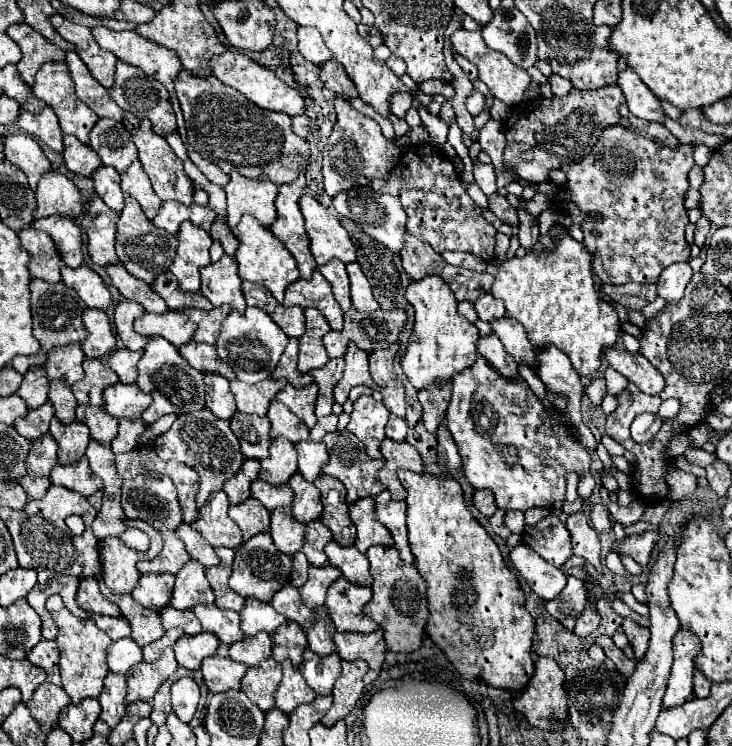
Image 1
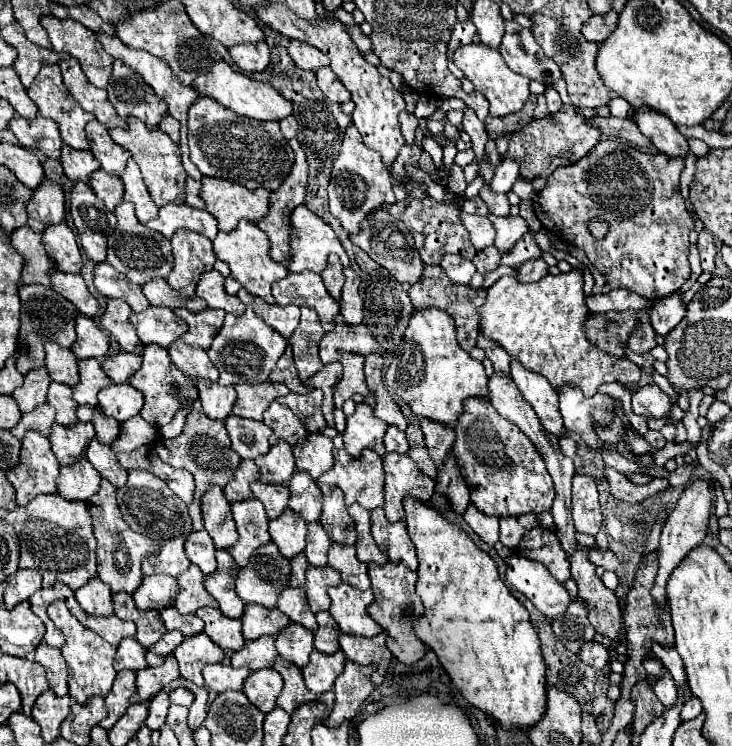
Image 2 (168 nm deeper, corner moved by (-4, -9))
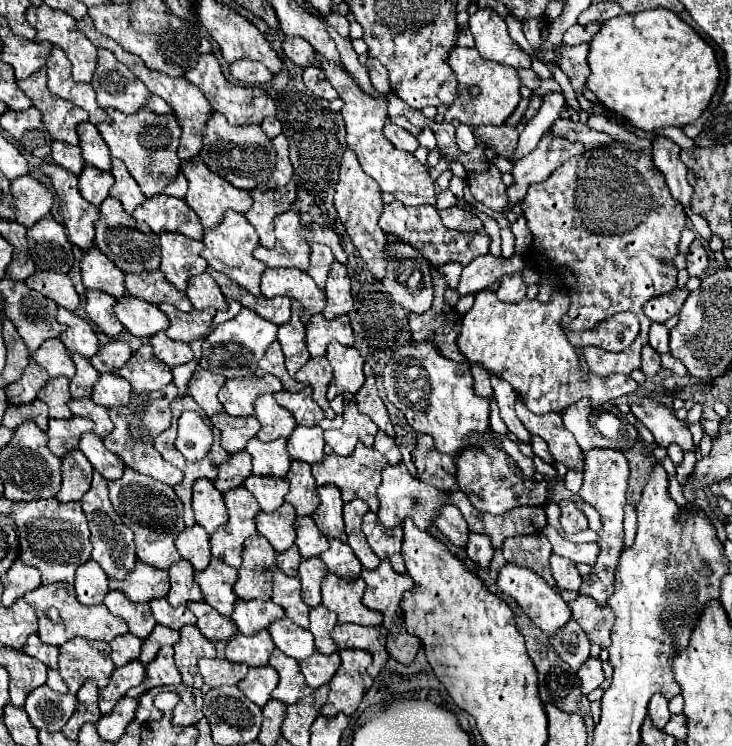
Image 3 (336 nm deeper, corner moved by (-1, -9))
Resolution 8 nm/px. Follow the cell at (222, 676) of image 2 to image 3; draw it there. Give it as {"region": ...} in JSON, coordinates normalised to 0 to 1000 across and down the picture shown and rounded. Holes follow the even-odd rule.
{"region":[[[298,881],[270,886],[270,897],[284,921],[325,918],[339,902],[339,894],[333,889],[317,889],[311,883],[298,883]]]}

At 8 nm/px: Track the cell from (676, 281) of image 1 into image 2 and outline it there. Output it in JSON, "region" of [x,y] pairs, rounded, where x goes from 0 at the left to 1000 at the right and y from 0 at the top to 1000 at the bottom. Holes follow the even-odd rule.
{"region":[[[919,393],[914,398],[906,398],[898,403],[898,409],[889,414],[889,436],[898,449],[911,449],[930,428],[936,425],[936,412],[930,406],[928,393]]]}

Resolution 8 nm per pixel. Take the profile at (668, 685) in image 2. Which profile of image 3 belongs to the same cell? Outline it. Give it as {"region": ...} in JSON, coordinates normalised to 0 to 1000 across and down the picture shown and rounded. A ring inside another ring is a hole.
{"region":[[[893,932],[893,934],[888,937],[885,956],[888,956],[888,961],[891,961],[893,975],[904,977],[904,972],[910,972],[910,966],[915,964],[915,953],[913,953],[913,937],[910,937],[910,934],[904,934],[904,932]]]}

